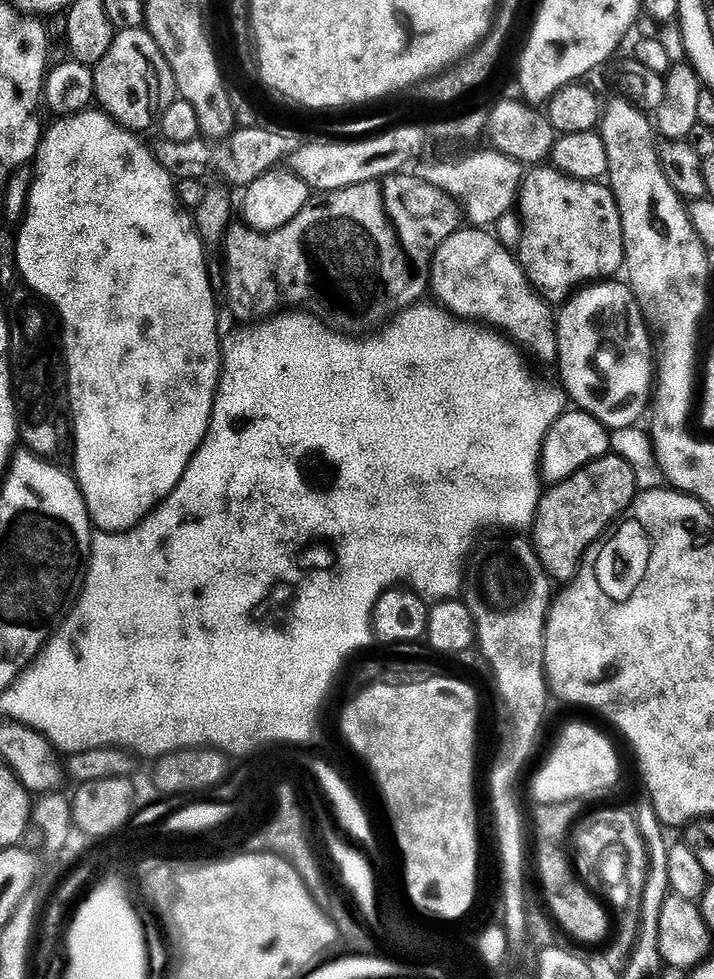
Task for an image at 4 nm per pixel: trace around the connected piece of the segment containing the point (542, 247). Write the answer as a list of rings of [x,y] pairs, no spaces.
[[[536,166],[529,172],[519,191],[518,211],[524,215],[524,233],[518,259],[533,288],[549,294],[570,287],[582,272],[586,276],[619,273],[624,262],[624,235],[620,211],[607,183],[576,180],[551,166]]]

